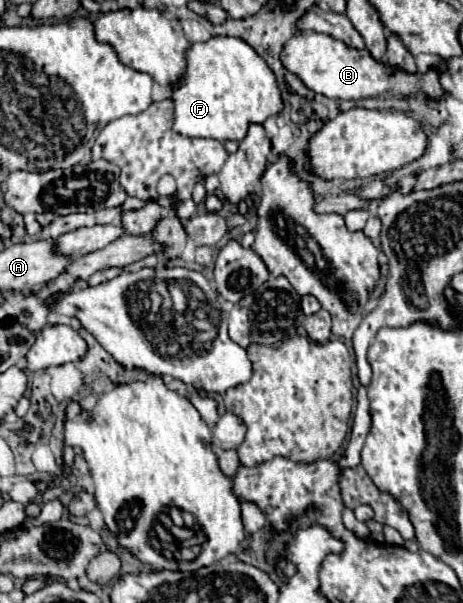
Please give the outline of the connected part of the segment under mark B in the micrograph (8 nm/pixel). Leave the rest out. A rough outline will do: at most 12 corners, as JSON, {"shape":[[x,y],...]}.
{"shape":[[296,33],[282,63],[332,99],[442,99],[438,69],[406,73],[324,33]]}

